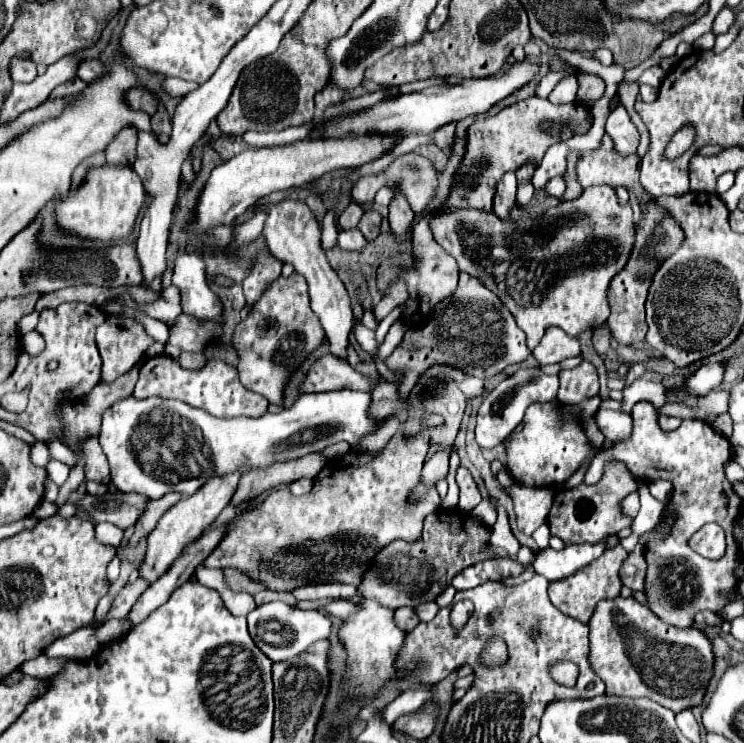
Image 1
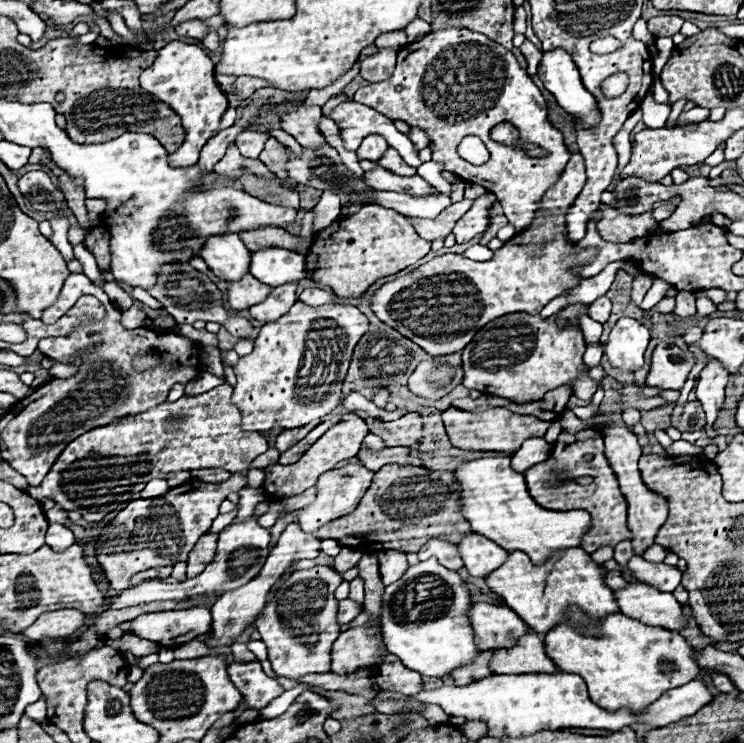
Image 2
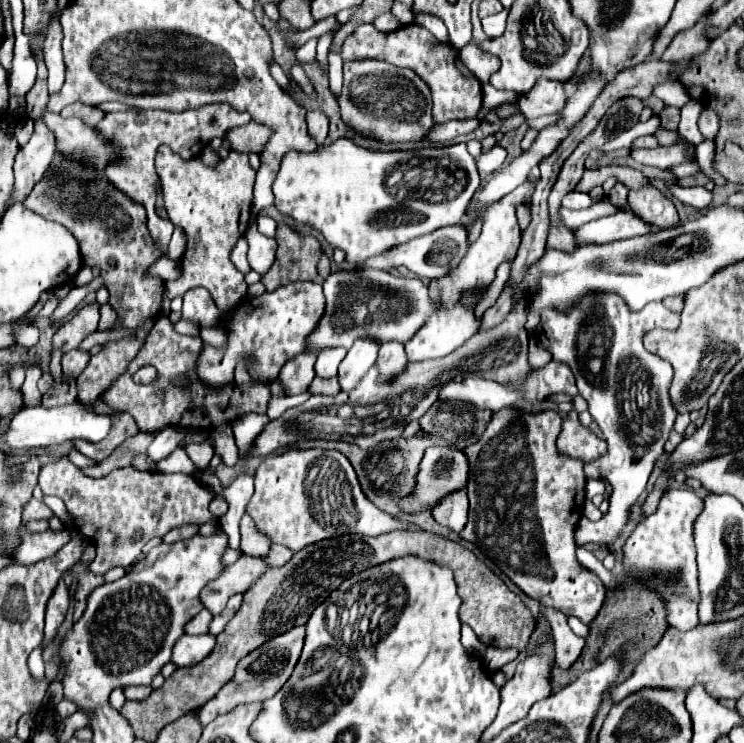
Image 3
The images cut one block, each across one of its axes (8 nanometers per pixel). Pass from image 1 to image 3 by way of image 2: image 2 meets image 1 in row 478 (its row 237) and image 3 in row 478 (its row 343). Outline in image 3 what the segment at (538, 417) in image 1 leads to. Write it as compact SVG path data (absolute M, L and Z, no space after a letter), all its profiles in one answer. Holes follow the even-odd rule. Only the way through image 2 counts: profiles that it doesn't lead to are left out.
M436 452L436 456L424 456L416 474L416 486L412 496L396 498L400 512L420 512L420 508L432 508L436 500L466 488L468 484L468 456L460 452Z

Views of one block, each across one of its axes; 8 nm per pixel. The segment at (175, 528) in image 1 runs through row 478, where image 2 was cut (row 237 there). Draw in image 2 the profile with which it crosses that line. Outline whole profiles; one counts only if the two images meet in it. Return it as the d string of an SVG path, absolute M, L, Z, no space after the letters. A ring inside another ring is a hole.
M214 234L200 248L200 258L222 280L240 280L250 266L250 252L238 234Z

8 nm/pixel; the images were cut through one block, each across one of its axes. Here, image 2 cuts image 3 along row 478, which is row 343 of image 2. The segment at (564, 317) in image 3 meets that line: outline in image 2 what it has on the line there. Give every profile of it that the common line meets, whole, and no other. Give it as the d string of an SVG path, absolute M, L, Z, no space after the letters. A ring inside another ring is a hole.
M620 318L610 332L610 340L604 344L604 354L608 356L612 366L632 372L644 364L644 350L648 346L648 342L650 342L650 330L646 326L642 326L634 318Z

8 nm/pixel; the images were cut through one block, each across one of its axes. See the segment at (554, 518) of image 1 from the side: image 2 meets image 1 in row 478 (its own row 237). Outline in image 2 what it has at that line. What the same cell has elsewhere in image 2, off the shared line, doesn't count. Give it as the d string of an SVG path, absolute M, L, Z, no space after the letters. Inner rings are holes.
M604 204L598 210L602 212L602 216L596 222L596 230L606 242L628 242L632 238L650 234L658 226L650 212L644 212L640 216L628 216Z

